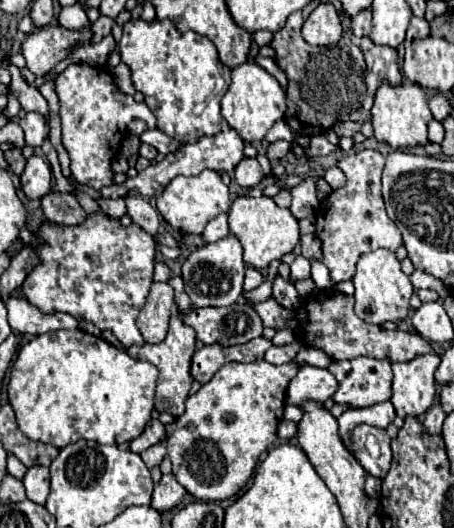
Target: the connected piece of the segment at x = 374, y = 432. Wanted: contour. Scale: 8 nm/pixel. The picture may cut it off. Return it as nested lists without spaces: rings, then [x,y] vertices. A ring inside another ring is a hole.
[[[358,424],[352,434],[350,434],[350,452],[358,460],[358,464],[366,470],[366,474],[384,478],[390,470],[390,436],[386,430],[368,426],[368,424]]]

